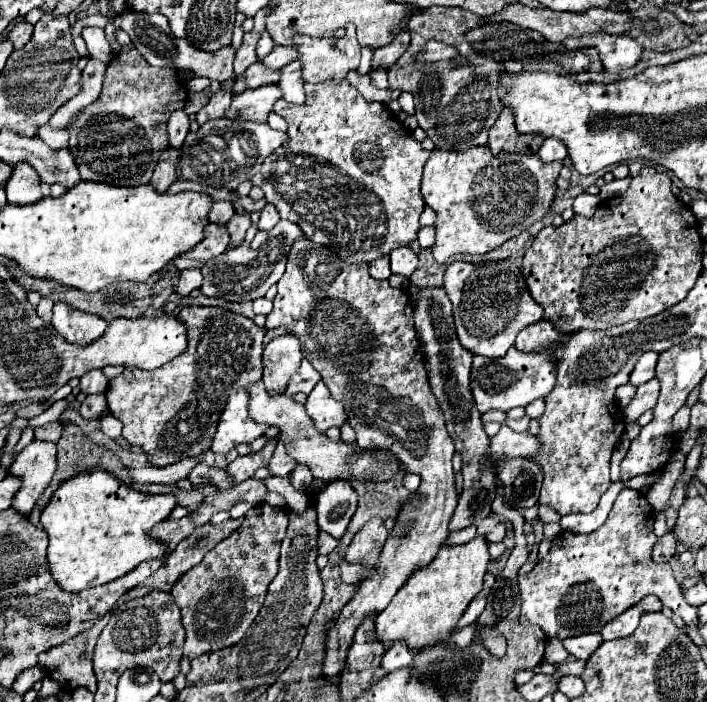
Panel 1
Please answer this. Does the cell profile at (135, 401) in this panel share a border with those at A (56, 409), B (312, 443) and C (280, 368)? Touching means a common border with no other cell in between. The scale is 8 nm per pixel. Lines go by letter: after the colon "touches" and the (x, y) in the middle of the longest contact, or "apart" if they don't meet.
A: apart
B: touches (252, 383)
C: touches (261, 362)

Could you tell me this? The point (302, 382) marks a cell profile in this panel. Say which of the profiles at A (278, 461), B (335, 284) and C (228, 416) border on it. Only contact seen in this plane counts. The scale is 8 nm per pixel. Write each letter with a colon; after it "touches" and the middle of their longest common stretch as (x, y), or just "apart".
A: apart
B: touches (314, 367)
C: apart

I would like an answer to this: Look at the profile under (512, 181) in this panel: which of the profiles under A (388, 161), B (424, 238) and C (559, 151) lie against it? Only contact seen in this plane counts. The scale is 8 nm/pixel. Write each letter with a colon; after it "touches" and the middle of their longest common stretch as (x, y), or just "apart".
A: touches (421, 180)
B: touches (435, 235)
C: touches (548, 161)

